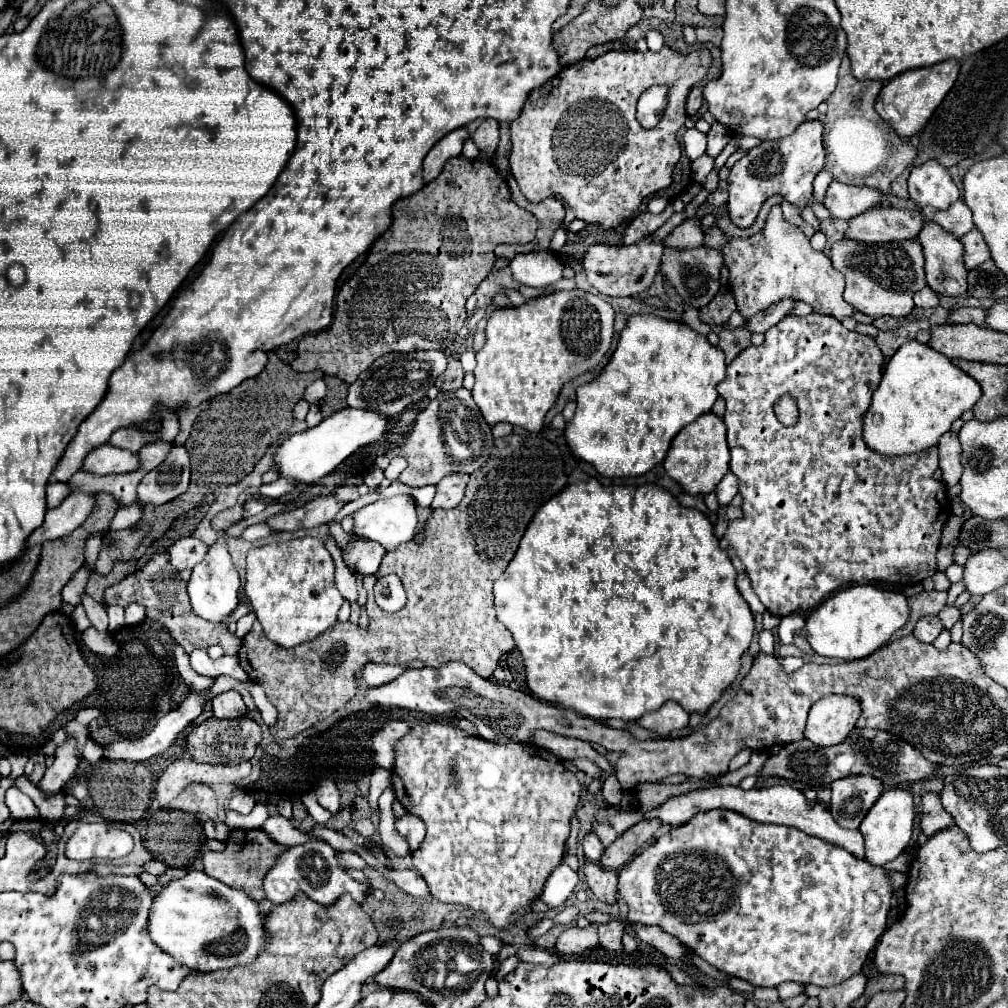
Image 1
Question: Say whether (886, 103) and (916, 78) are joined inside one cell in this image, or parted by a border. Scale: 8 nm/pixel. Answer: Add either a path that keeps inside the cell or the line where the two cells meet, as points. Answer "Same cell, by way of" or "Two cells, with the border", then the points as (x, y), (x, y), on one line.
Same cell, by way of (889, 94)

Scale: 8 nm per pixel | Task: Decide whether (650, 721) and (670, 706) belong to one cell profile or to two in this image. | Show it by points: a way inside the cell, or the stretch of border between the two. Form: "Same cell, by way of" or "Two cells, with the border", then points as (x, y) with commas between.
Same cell, by way of (662, 719)

